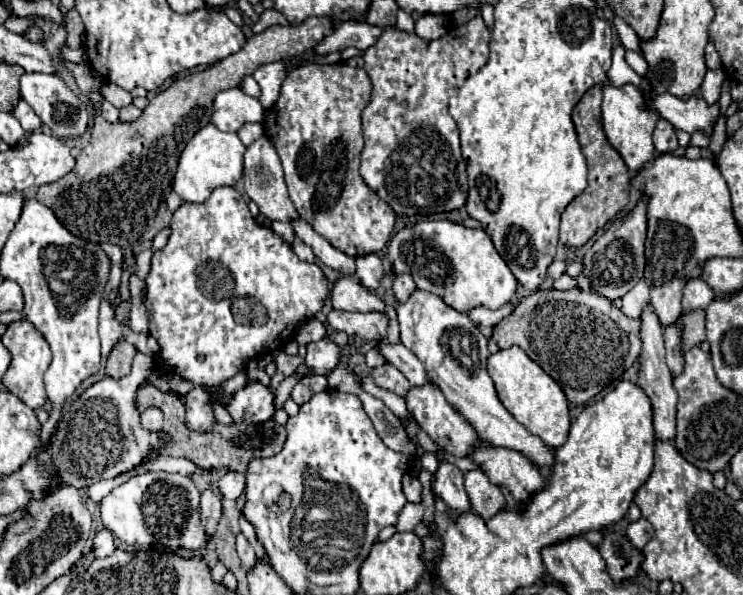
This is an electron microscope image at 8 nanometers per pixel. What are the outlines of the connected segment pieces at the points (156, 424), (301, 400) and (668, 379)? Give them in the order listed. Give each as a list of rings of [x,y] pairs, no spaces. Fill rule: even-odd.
[[[148,408],[140,414],[140,422],[142,422],[142,428],[150,432],[158,432],[162,428],[162,412],[158,408]]]
[[[304,376],[304,378],[300,378],[300,382],[294,386],[294,390],[292,390],[292,400],[294,400],[298,406],[302,406],[302,404],[306,404],[314,394],[318,394],[318,392],[322,392],[322,390],[326,390],[326,388],[328,388],[326,376]]]
[[[646,306],[640,314],[640,340],[642,340],[642,354],[640,354],[640,372],[638,372],[638,386],[644,390],[644,394],[652,402],[654,412],[654,430],[656,440],[674,440],[676,430],[676,390],[672,388],[672,374],[664,362],[664,330],[658,322],[658,316],[654,314],[652,306]]]

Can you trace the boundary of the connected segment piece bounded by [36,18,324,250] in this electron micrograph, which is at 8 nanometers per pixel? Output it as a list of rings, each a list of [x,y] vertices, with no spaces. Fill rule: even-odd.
[[[308,18],[298,26],[270,26],[264,32],[254,34],[236,54],[206,70],[176,80],[170,88],[150,100],[142,116],[134,122],[110,124],[96,116],[96,128],[92,128],[90,142],[80,150],[76,166],[60,180],[40,186],[36,198],[52,208],[60,224],[70,234],[82,240],[98,244],[104,230],[104,242],[142,250],[162,228],[170,224],[172,212],[166,208],[166,198],[172,190],[178,158],[186,142],[210,122],[216,94],[238,86],[244,76],[252,74],[262,64],[292,60],[310,50],[310,46],[314,46],[322,36],[320,26],[310,34],[310,24],[324,24],[324,18]]]

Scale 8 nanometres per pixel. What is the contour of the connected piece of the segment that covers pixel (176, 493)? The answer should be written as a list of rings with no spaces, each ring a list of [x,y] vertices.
[[[146,472],[130,478],[126,484],[114,488],[100,502],[102,524],[120,542],[132,550],[156,548],[160,552],[176,552],[178,548],[202,550],[212,538],[202,528],[200,520],[200,490],[190,476],[168,472]]]

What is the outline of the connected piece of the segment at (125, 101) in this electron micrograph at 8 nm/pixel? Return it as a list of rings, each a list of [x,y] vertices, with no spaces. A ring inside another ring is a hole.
[[[102,84],[102,96],[112,104],[112,106],[116,106],[116,108],[122,108],[122,106],[128,106],[130,102],[132,102],[132,96],[130,96],[130,92],[126,92],[126,90],[122,90],[120,86],[116,86],[116,84]]]

